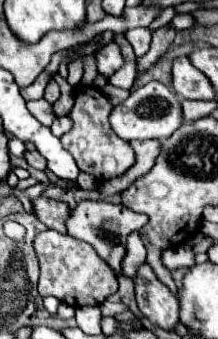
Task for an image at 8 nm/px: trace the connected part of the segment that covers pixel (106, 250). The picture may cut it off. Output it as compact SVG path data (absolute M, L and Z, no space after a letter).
M81 201L77 207L71 209L71 217L67 219L67 233L79 241L89 243L97 255L113 269L113 273L119 277L121 275L121 261L127 251L127 237L131 231L139 231L145 223L149 221L147 215L135 213L123 205L113 205L107 201Z

